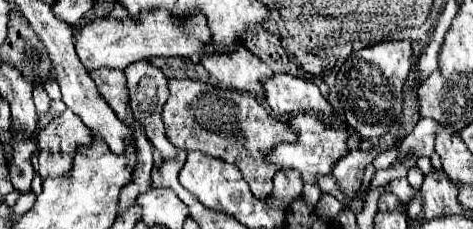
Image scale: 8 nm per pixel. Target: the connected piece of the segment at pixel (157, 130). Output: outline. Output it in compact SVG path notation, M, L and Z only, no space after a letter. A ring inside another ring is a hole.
M137 61L137 63L133 63L131 67L125 69L125 77L127 77L127 89L129 89L133 119L137 123L141 123L145 127L145 131L151 131L149 133L149 141L159 149L159 153L163 155L163 159L175 155L175 147L169 143L169 139L163 133L165 131L165 125L163 125L163 119L161 119L163 105L165 105L165 101L169 97L169 89L167 89L165 75L151 61Z

